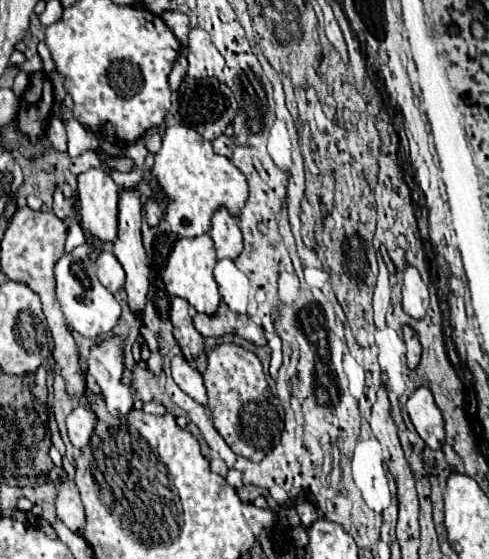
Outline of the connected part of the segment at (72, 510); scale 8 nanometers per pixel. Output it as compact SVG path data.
M64 462L64 472L66 476L58 482L56 514L72 532L78 532L84 526L84 506L74 482L74 466Z

